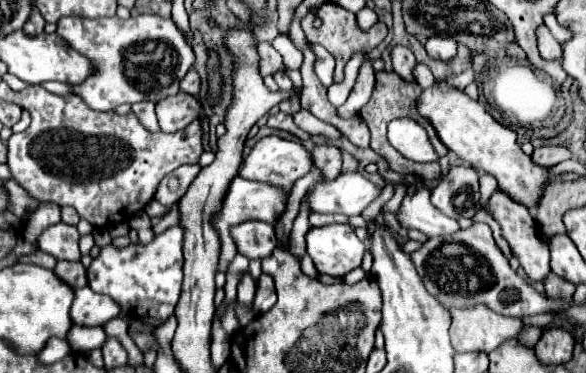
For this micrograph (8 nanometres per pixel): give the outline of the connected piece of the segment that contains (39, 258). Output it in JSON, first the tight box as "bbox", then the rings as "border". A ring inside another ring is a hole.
{"bbox":[19,250,55,268],"border":[[[37,250],[37,252],[33,252],[33,254],[29,254],[29,256],[21,256],[19,258],[21,262],[29,262],[29,264],[37,264],[37,266],[43,266],[43,268],[55,268],[55,260],[49,256],[49,254],[43,254],[41,250]]]}

